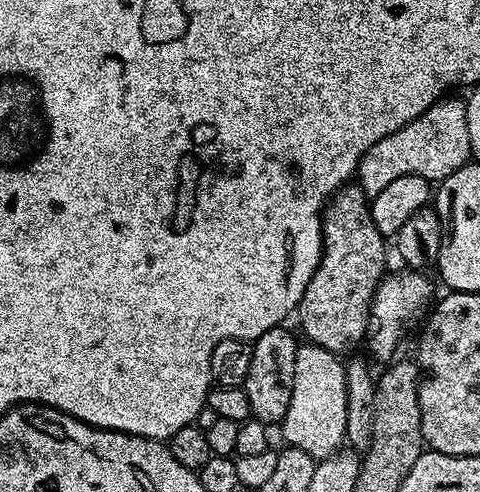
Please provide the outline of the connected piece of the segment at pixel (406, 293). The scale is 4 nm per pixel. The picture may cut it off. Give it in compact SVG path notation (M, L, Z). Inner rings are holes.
M400 271L394 276L389 274L382 279L373 295L373 304L369 308L367 345L369 344L370 354L377 360L385 360L384 362L392 361L398 355L397 347L404 342L405 335L413 328L413 323L417 319L420 321L426 315L427 309L434 299L433 284L425 277L428 275L424 271Z

